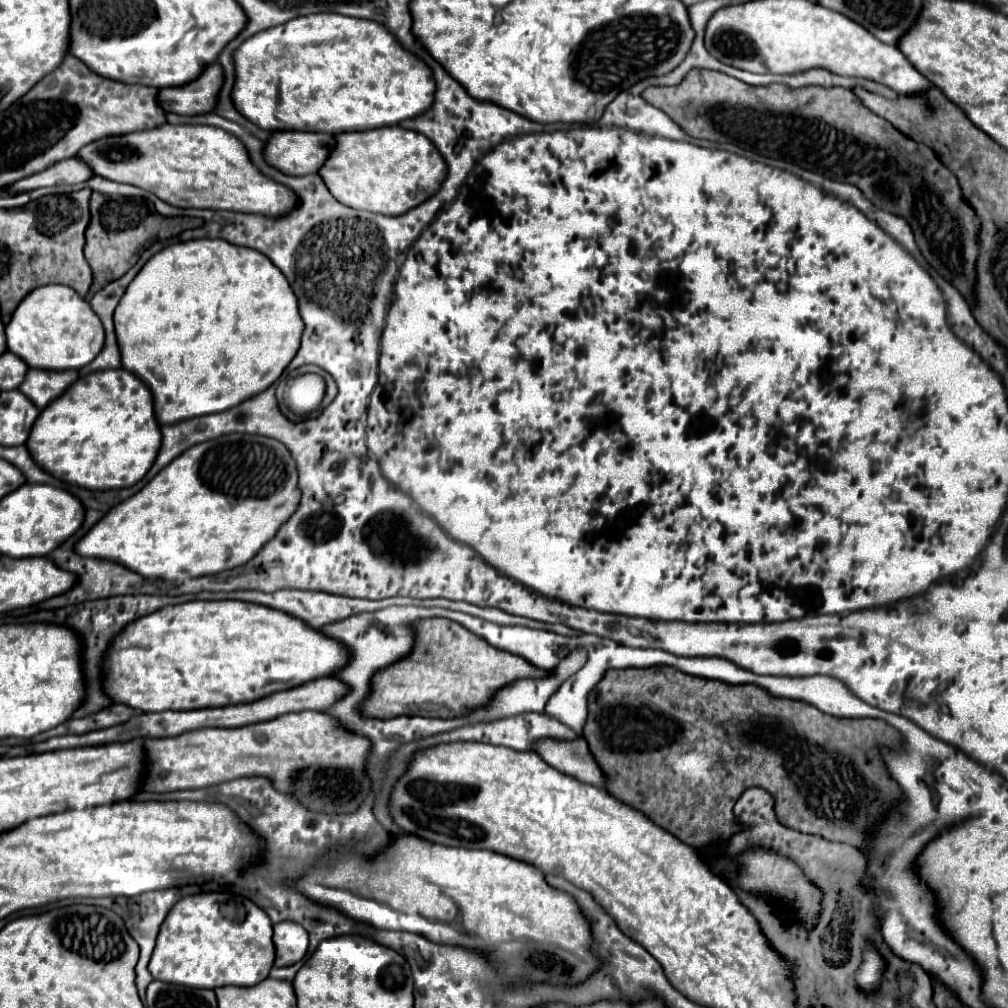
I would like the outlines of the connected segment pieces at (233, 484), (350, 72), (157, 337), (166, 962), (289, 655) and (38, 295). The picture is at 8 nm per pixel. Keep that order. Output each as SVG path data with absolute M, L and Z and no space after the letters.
M224 434L196 444L160 470L138 494L114 506L78 544L76 552L88 558L106 558L124 564L144 578L198 578L242 566L254 558L276 530L300 506L298 468L290 450L258 434Z
M342 14L300 16L254 34L234 50L234 72L234 108L252 124L270 132L310 130L334 134L392 126L426 112L434 98L434 78L422 60L406 52L384 26Z
M220 238L178 242L156 252L124 292L114 326L122 366L152 390L160 424L224 412L266 390L296 356L304 332L298 298L270 258Z
M212 890L186 896L172 906L160 926L148 970L162 982L220 988L256 986L268 978L272 964L272 922L264 910L240 894Z
M192 600L136 618L134 626L128 626L104 656L102 688L112 702L132 706L140 712L198 710L254 702L274 692L310 682L318 676L332 676L344 666L344 662L348 662L348 654L340 642L334 642L280 610L268 610L266 606L240 600Z
M40 286L40 290L32 290L32 294L28 294L28 298L24 298L24 302L20 302L20 306L16 308L16 312L12 314L10 324L6 326L6 336L8 336L8 350L20 358L24 358L24 362L30 368L44 368L44 370L66 370L66 368L82 368L86 364L90 364L98 352L104 346L104 326L98 318L98 314L92 310L90 302L84 300L80 294L76 294L76 290L68 288L68 286Z

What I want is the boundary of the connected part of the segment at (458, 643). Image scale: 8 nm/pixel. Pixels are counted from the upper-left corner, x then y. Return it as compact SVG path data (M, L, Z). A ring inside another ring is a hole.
M424 618L414 622L414 648L402 662L394 662L372 676L362 714L368 718L392 718L402 714L454 718L470 708L482 706L496 690L516 678L540 678L548 672L536 670L524 658L498 650L464 626L446 618Z

